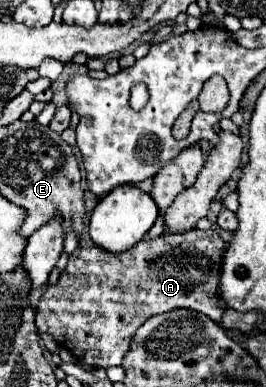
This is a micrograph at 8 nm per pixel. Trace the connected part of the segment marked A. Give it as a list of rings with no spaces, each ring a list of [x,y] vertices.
[[[188,230],[184,234],[160,236],[154,240],[142,240],[124,254],[108,254],[108,250],[78,248],[64,272],[60,274],[58,284],[48,286],[38,302],[38,332],[48,332],[54,340],[68,348],[82,364],[92,368],[120,366],[124,354],[128,354],[130,340],[134,332],[154,314],[168,312],[174,308],[190,308],[210,316],[214,322],[222,322],[224,306],[218,296],[222,258],[226,254],[224,240],[214,230]]]

